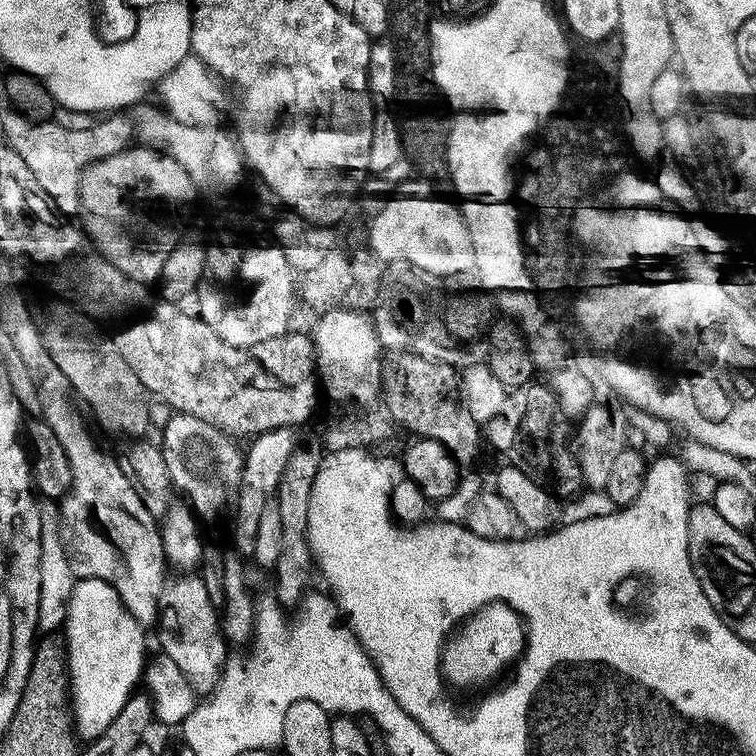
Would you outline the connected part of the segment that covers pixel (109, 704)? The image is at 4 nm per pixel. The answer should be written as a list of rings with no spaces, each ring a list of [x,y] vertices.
[[[77,579],[68,603],[66,621],[66,647],[68,650],[68,678],[70,681],[70,707],[74,717],[74,727],[85,741],[91,742],[118,718],[118,710],[126,706],[129,696],[141,683],[146,665],[144,656],[145,629],[126,610],[118,594],[101,580]]]

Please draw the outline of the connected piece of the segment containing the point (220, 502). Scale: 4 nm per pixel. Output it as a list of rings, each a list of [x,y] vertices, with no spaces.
[[[176,412],[164,424],[164,461],[166,470],[170,470],[170,478],[177,489],[185,492],[187,503],[197,517],[212,520],[216,512],[229,507],[235,497],[240,479],[244,473],[245,455],[233,437],[228,436],[221,428],[210,426],[210,422],[202,422],[202,418],[194,418],[188,412]]]

